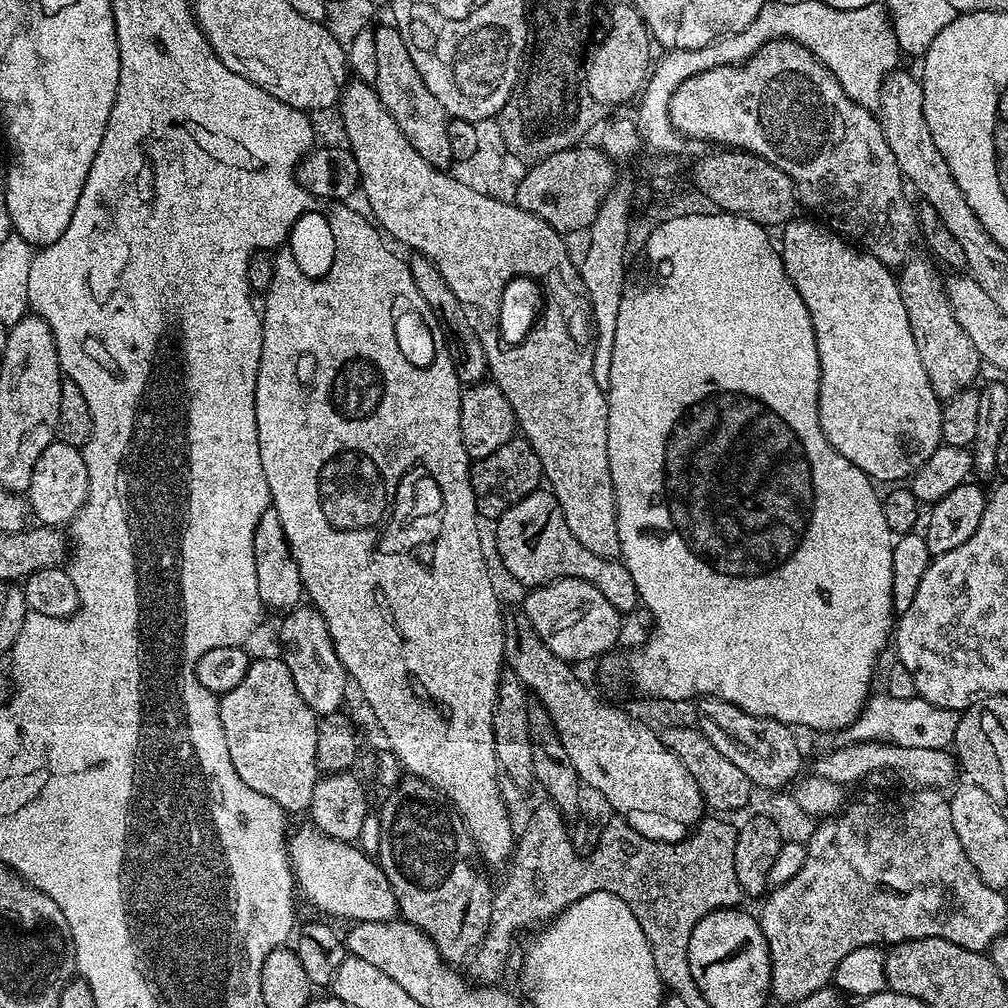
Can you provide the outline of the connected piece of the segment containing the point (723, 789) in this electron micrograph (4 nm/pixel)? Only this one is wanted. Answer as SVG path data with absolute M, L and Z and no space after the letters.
M672 726L660 730L658 735L662 744L683 762L691 777L698 782L705 805L709 809L714 808L720 811L717 813L728 814L724 812L734 812L747 806L752 792L754 793L754 785L742 770L738 769L738 766L717 750L714 744L700 732L699 727Z

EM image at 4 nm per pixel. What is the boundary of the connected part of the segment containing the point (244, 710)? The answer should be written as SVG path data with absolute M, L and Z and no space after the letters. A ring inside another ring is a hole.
M278 656L253 659L248 665L246 678L228 696L221 699L223 730L231 764L242 782L258 794L266 795L287 813L307 811L312 805L314 786L320 777L316 765L318 716L300 696L284 660Z

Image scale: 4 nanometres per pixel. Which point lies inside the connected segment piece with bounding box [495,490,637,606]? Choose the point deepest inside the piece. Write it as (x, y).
(534, 543)

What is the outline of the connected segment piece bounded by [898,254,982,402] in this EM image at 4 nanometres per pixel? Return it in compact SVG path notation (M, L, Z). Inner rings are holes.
M919 254L913 255L899 269L898 279L902 303L910 318L910 334L914 334L918 346L918 358L922 358L922 366L926 366L936 395L947 402L977 383L982 361L974 342L966 338L966 330L962 330L958 318L954 318L945 281L936 273L937 265L928 260L923 260Z

